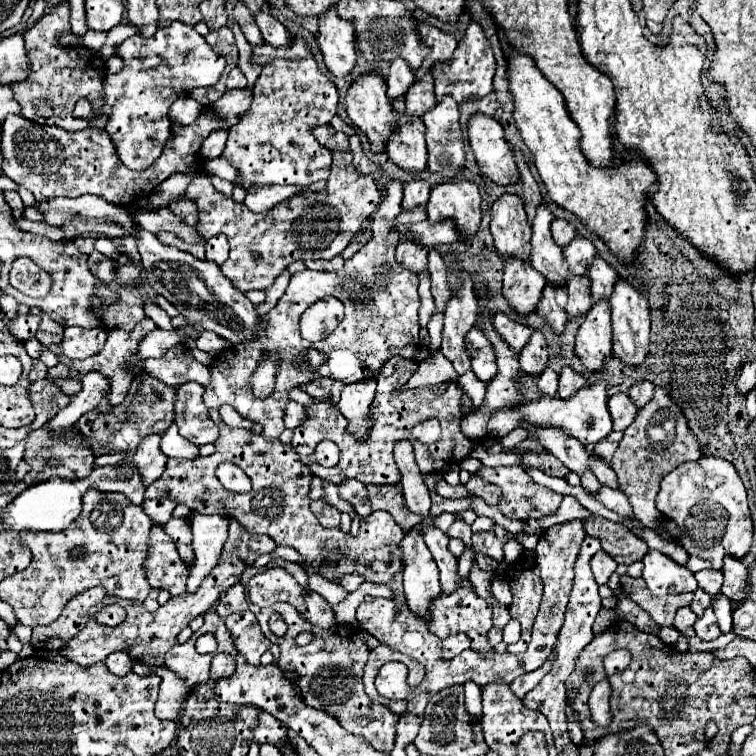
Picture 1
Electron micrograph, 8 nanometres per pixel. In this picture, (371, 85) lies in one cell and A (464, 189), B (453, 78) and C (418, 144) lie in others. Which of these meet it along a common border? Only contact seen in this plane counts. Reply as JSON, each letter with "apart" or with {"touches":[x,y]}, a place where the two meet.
{"A":"apart","B":"apart","C":{"touches":[395,125]}}

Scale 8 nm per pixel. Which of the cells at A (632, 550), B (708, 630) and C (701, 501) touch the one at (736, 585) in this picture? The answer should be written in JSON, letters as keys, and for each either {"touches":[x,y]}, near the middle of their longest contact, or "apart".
{"A":"apart","B":"apart","C":{"touches":[730,556]}}

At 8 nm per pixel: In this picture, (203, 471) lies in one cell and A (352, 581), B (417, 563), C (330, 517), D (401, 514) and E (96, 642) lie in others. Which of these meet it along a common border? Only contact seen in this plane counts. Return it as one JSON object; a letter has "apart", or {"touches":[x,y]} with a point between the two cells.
{"A":{"touches":[350,573]},"B":{"touches":[401,568]},"C":{"touches":[318,518]},"D":{"touches":[381,509]},"E":{"touches":[253,533]}}

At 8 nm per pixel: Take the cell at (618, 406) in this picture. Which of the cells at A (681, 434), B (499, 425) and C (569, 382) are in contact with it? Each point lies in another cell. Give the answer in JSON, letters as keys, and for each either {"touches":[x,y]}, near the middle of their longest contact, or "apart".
{"A":{"touches":[632,421]},"B":{"touches":[609,412]},"C":"apart"}

